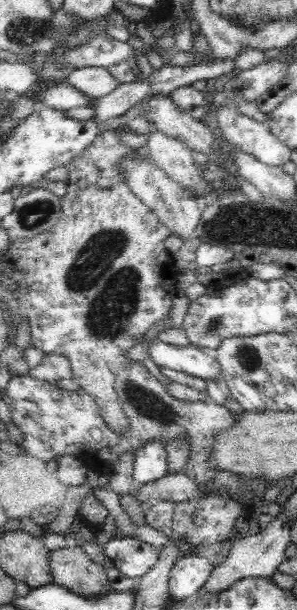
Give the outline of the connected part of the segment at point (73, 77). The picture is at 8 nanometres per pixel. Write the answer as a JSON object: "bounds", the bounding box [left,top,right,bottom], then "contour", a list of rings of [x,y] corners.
{"bounds":[65,67,118,99],"contour":[[[98,67],[72,69],[65,77],[65,82],[69,82],[87,97],[95,99],[111,93],[111,90],[118,85],[117,80],[111,76],[107,68]]]}

